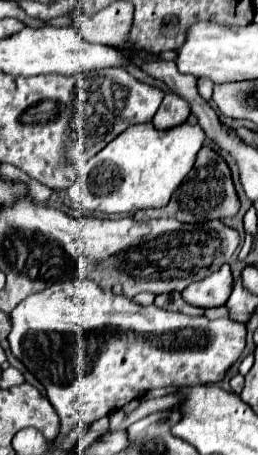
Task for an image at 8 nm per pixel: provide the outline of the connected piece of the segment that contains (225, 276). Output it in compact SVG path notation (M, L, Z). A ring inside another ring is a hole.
M223 265L217 273L205 277L205 281L193 283L183 291L183 297L189 305L195 307L223 307L231 295L231 269Z

